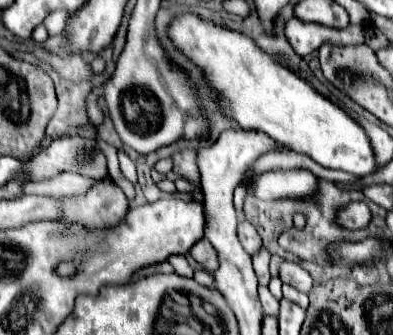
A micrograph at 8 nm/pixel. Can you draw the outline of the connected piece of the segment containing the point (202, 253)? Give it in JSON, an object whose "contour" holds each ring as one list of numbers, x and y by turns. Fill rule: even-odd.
{"contour":[[207,239,197,241,197,243,193,245,193,249,191,249,191,255,193,255,193,259,195,259,203,269,207,269,209,273,213,273,213,271,219,267,219,259,217,259,217,255,215,255,215,249,211,247,211,243,207,243]]}

